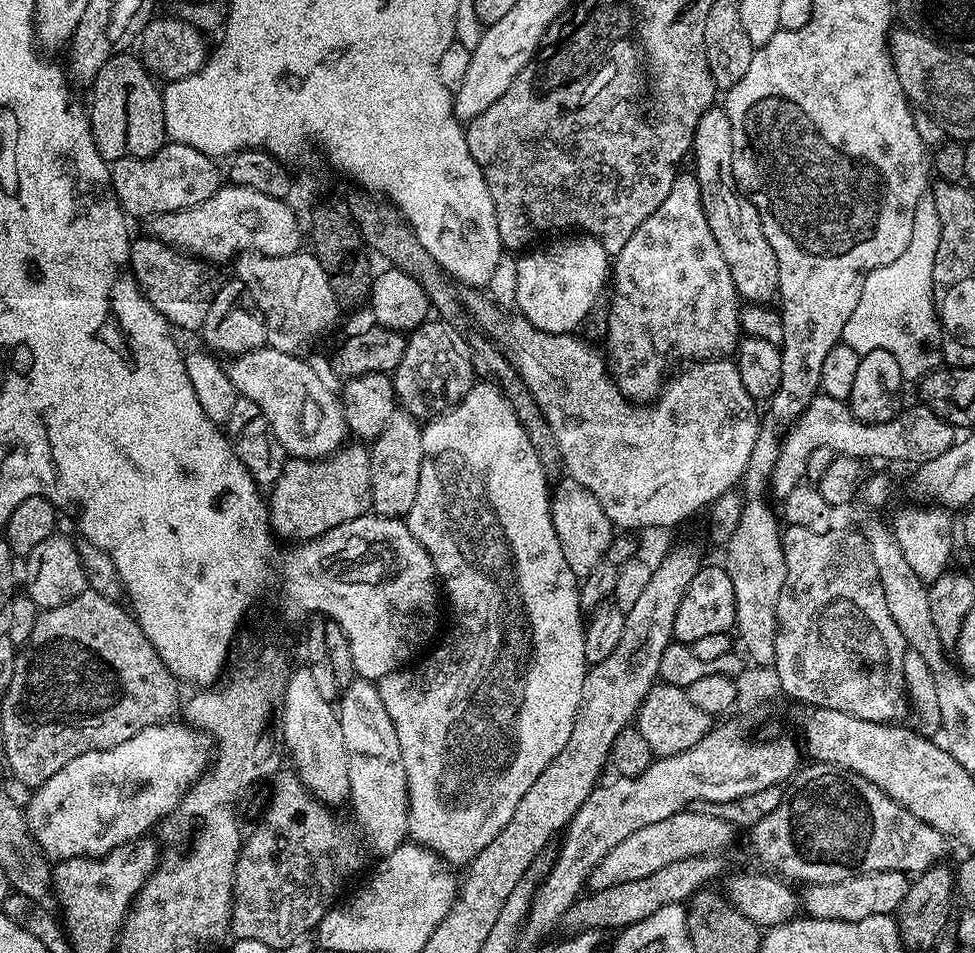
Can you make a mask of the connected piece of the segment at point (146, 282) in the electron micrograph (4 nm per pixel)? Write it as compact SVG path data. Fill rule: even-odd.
M144 234L141 240L132 240L130 266L140 293L150 302L150 306L154 306L154 310L162 313L173 329L199 329L203 325L206 310L210 310L210 302L214 302L216 291L222 283L209 261L189 256L179 248L172 248L166 242Z

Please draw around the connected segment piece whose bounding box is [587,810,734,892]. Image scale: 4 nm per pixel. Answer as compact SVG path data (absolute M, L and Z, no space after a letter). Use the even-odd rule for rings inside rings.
M680 811L670 818L662 818L662 822L653 822L650 826L642 826L642 830L634 830L630 838L618 842L618 846L614 846L614 850L610 850L598 866L594 866L588 876L587 887L594 892L606 890L615 884L634 882L634 878L647 878L654 874L654 870L662 870L662 866L670 866L670 862L675 860L719 853L723 844L731 842L733 825L713 816L711 811L694 811Z

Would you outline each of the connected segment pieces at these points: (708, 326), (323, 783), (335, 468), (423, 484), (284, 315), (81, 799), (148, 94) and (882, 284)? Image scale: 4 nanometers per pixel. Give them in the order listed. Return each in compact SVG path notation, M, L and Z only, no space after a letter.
M677 175L662 206L658 206L658 210L634 230L630 242L615 253L610 268L612 304L606 337L607 362L620 392L633 402L655 401L666 377L677 367L675 364L679 360L699 362L731 357L742 339L742 304L736 294L734 278L730 278L730 266L726 266L726 258L722 258L722 250L718 250L718 242L714 242L714 234L710 234L710 222L706 222L702 210L702 194L695 175L684 175Z
M300 666L289 675L284 687L284 702L280 706L280 731L287 755L293 760L300 781L323 804L347 805L350 794L350 766L346 741L342 739L342 722L337 705L322 698L310 670Z
M348 442L324 459L285 459L278 482L271 486L272 497L269 495L266 500L273 533L281 541L303 542L342 526L342 522L369 515L372 495L368 453L363 443Z
M473 383L472 389L455 406L423 425L418 494L414 497L414 506L410 506L406 523L410 534L422 542L426 554L430 554L434 562L447 607L448 604L452 607L452 629L448 632L445 644L437 643L415 666L405 666L399 672L386 674L378 681L376 689L378 694L382 694L382 702L386 702L386 714L390 714L394 730L398 730L398 746L402 746L402 766L406 766L408 779L409 837L423 848L436 853L445 865L467 866L479 852L490 846L490 842L494 842L502 826L506 826L514 810L518 810L522 794L534 786L538 774L542 774L542 770L546 770L546 766L550 766L550 762L562 754L562 746L570 742L570 730L574 730L574 718L582 698L582 682L586 682L589 670L584 641L586 620L580 607L580 585L570 566L566 566L562 546L558 546L558 534L554 534L550 477L534 446L530 446L530 438L526 438L526 430L522 430L522 422L518 422L514 406L510 406L508 399L494 385Z
M308 250L295 252L293 256L259 256L256 252L242 252L235 257L235 279L241 280L254 294L254 302L264 315L267 347L274 350L303 353L319 336L332 328L338 309L334 290L330 290L330 278L322 270L322 262Z
M183 722L146 726L146 730L134 734L134 738L126 738L126 742L118 742L118 746L110 746L110 750L78 754L74 762L66 762L66 766L62 766L54 778L46 778L46 782L42 782L42 786L29 795L32 797L23 814L36 845L49 861L104 856L126 842L151 833L164 817L178 807L189 788L209 771L213 759L214 745L207 732Z
M119 52L112 56L98 70L98 74L92 80L92 108L90 104L90 119L92 121L92 137L102 154L102 158L109 162L122 158L146 158L152 156L166 143L164 135L164 98L161 89L156 88L157 81L151 72L144 67L139 55Z
M926 194L918 198L918 206L914 206L914 231L910 233L906 250L902 250L894 262L868 275L866 286L862 286L862 298L858 298L854 314L850 314L846 321L842 337L843 344L861 354L879 348L894 354L894 358L898 358L900 373L908 382L923 380L942 364L942 329L932 297L934 254L938 254L941 238L942 222L938 222L938 206L934 206L934 198Z

